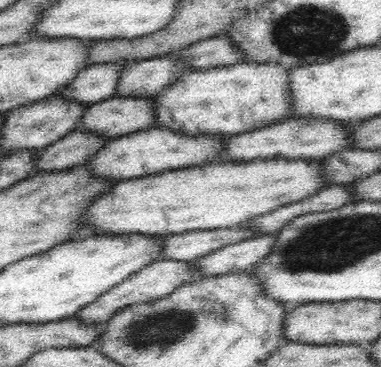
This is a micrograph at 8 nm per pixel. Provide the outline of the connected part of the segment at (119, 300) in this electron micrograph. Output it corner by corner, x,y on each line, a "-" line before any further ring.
163,259
145,266
137,274
133,274
127,280
123,280
121,284
113,286
111,290
107,290
100,298
95,299
94,302
79,310
79,313
73,318
90,326
101,327
111,321
115,314
128,307
166,298
168,295
173,294
179,286
187,286
187,284
195,283
205,277
205,273
199,269
199,265
195,265
191,261

